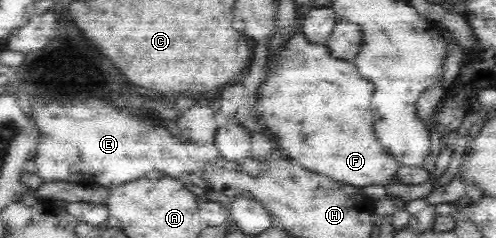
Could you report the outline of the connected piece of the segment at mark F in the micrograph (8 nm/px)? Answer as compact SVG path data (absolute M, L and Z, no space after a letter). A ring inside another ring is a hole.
M303 33L294 34L286 40L274 60L270 62L273 68L267 72L267 80L258 90L257 108L254 108L255 118L263 120L261 123L266 127L266 133L273 139L272 159L280 157L291 159L304 169L358 188L372 184L384 186L388 196L401 200L405 206L417 198L424 199L434 189L436 180L448 168L453 152L453 141L441 142L435 170L426 183L418 185L401 183L395 178L400 168L399 163L393 162L391 156L385 156L385 152L377 148L377 138L373 136L373 110L369 108L369 100L373 98L373 84L365 84L365 80L361 80L357 68L353 68L351 62L353 61L333 58L325 44L309 42Z

